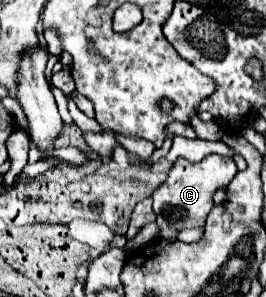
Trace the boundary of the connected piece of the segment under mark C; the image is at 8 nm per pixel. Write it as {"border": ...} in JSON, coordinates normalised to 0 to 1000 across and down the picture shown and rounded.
{"border":[[[782,519],[767,539],[722,552],[699,532],[669,532],[639,572],[639,593],[617,620],[602,620],[571,667],[579,667],[579,714],[602,721],[602,801],[624,801],[624,815],[662,815],[662,795],[677,774],[729,768],[737,754],[759,761],[774,747],[782,714],[805,694],[805,653],[820,633],[850,626],[887,593],[887,545],[872,532],[827,525],[827,519]]]}

